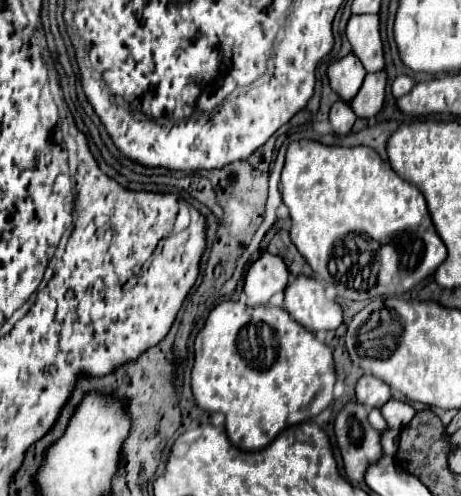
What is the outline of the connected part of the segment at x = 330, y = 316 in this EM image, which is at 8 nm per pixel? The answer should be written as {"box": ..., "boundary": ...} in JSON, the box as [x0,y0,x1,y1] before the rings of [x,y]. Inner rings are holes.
{"box":[285,276,343,332],"boundary":[[[297,276],[285,290],[285,310],[311,332],[335,330],[343,322],[341,306],[327,300],[325,288],[315,278]]]}

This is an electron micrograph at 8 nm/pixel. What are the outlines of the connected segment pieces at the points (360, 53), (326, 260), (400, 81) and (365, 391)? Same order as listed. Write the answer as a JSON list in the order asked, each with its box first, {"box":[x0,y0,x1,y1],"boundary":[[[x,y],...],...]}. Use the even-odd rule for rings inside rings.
[{"box":[345,14,383,72],"boundary":[[[361,14],[351,16],[345,28],[347,40],[351,44],[351,52],[361,60],[367,72],[381,72],[383,70],[383,44],[379,34],[379,16]]]},{"box":[281,140,445,302],"boundary":[[[299,140],[299,142],[289,144],[285,166],[283,166],[283,174],[281,174],[281,194],[283,194],[283,202],[291,210],[291,232],[289,234],[291,234],[293,244],[303,254],[303,258],[309,262],[309,266],[313,268],[313,272],[323,282],[333,284],[337,288],[337,294],[341,298],[355,300],[355,302],[367,302],[367,300],[373,300],[375,296],[385,298],[385,296],[403,294],[407,290],[411,290],[413,286],[417,286],[427,276],[431,276],[437,270],[437,264],[441,264],[441,260],[445,260],[445,244],[437,236],[437,232],[433,228],[433,222],[431,222],[429,212],[427,212],[425,198],[407,180],[403,180],[401,176],[397,176],[397,172],[393,172],[391,164],[385,162],[385,160],[381,160],[381,156],[373,148],[369,148],[369,146],[355,146],[355,148],[323,146],[319,142],[309,142],[309,140]]]},{"box":[391,76,413,98],"boundary":[[[397,76],[395,82],[393,82],[393,86],[391,86],[391,94],[393,94],[393,98],[401,98],[401,96],[405,96],[411,88],[413,88],[413,80],[411,80],[411,78],[407,78],[407,76]]]},{"box":[355,374,391,408],"boundary":[[[363,374],[357,380],[355,396],[365,408],[381,408],[391,398],[391,388],[383,380],[375,378],[373,374]]]}]

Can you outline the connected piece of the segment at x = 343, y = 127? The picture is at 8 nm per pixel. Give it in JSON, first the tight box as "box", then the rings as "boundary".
{"box":[329,100,357,136],"boundary":[[[343,100],[335,102],[335,104],[331,106],[331,114],[329,114],[329,122],[331,122],[333,134],[337,134],[337,136],[347,134],[347,132],[353,128],[355,118],[357,118],[357,116],[353,114],[353,110],[349,108],[347,102],[343,102]]]}

